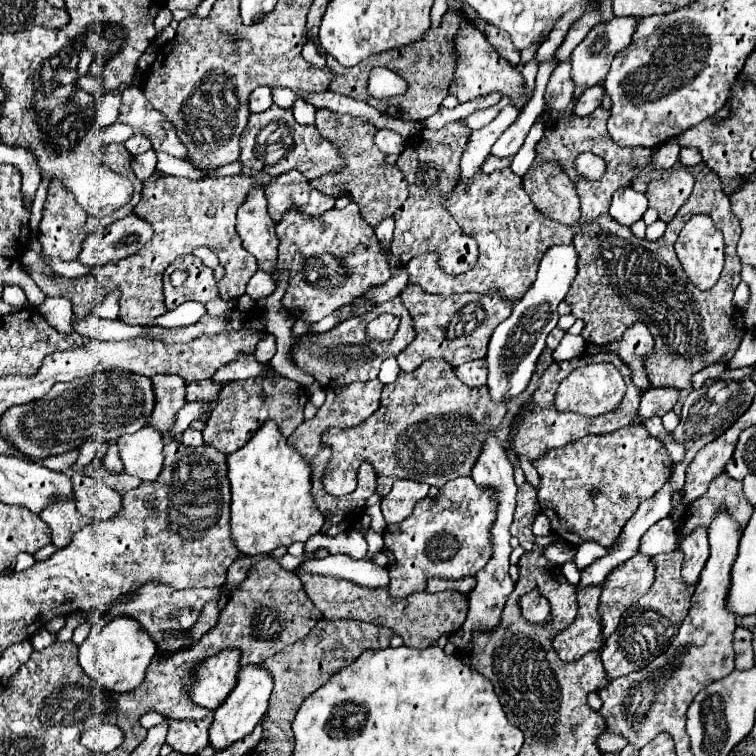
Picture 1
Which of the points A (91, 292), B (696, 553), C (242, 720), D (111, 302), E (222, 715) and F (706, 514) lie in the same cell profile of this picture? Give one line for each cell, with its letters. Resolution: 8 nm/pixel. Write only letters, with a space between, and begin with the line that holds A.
A
B
C E
D
F

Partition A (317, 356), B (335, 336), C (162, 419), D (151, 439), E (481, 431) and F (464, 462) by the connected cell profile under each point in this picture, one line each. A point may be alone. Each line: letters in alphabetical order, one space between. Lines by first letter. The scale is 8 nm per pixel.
A B
C
D
E F

